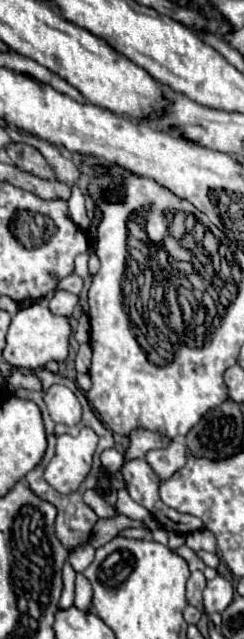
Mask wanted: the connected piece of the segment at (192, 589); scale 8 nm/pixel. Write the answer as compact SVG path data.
M193 572L191 576L189 576L189 582L187 582L187 600L189 600L189 604L193 604L193 606L197 606L201 612L203 612L203 598L201 598L201 592L203 592L203 588L205 588L205 576L203 576L203 572Z

